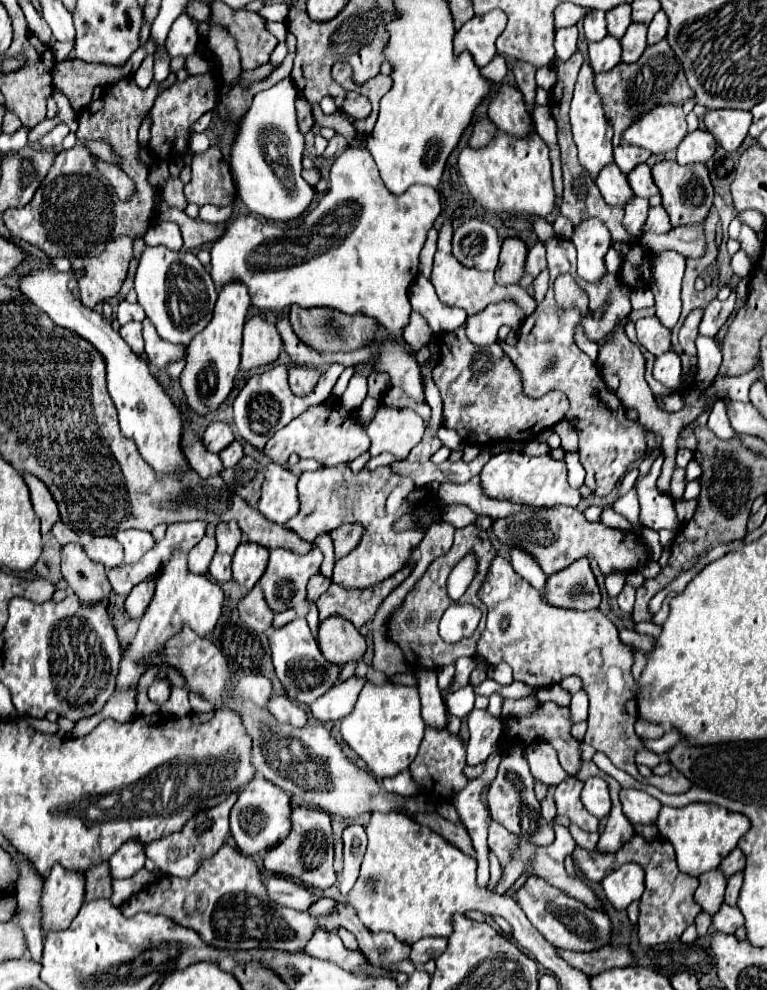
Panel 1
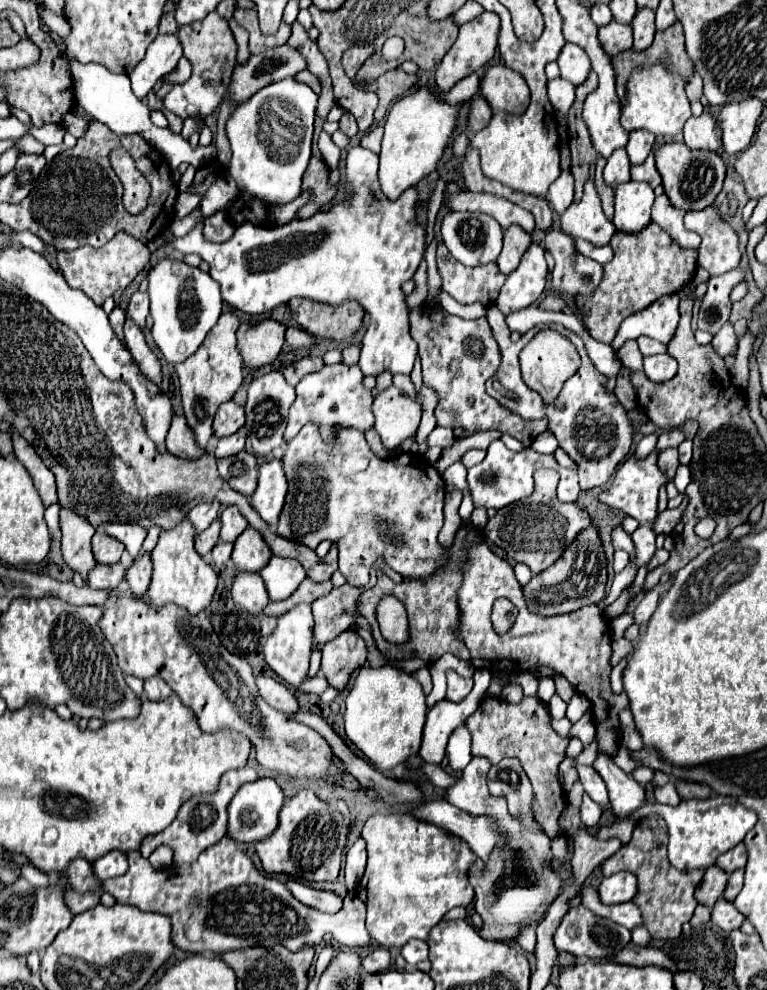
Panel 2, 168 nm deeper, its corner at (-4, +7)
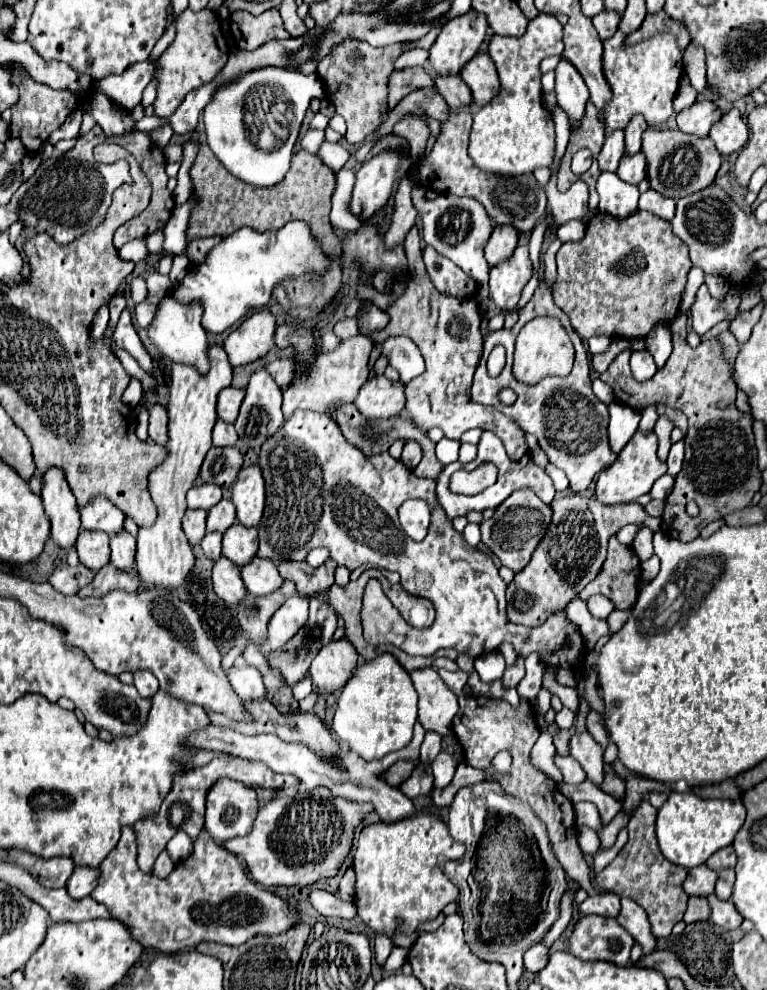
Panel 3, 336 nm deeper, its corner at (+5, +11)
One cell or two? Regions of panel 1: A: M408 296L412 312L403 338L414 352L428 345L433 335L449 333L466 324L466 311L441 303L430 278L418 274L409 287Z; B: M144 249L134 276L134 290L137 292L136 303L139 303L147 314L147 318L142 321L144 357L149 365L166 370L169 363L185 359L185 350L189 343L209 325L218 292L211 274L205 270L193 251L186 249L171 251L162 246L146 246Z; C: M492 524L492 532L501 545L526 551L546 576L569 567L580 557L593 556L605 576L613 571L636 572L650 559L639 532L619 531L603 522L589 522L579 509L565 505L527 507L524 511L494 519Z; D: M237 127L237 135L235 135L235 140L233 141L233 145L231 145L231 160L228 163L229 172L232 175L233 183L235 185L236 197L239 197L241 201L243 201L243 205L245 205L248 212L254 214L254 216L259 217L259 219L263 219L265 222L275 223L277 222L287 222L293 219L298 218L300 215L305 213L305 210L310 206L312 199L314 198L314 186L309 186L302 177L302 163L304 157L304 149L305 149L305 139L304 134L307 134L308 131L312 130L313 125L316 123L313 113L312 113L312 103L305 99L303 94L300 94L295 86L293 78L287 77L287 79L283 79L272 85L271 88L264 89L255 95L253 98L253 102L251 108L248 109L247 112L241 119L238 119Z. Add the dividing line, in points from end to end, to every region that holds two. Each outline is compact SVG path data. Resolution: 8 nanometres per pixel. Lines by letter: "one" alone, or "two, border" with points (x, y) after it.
A: two, border (412, 312), (418, 312), (427, 321), (433, 334)
B: two, border (148, 317), (156, 332), (164, 340), (175, 345), (182, 345), (185, 348)
C: one
D: two, border (299, 93), (295, 100), (295, 107), (299, 130), (303, 134)

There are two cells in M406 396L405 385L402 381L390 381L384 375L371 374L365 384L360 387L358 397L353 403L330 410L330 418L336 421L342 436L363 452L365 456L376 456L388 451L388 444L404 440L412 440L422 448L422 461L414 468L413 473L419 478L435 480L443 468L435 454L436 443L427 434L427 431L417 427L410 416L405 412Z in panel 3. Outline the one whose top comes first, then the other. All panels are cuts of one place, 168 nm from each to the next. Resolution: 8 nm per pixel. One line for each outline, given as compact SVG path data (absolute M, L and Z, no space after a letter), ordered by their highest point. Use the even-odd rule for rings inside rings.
M371 374L365 384L360 387L358 397L353 403L365 419L391 419L405 412L405 385L402 381L390 381L384 375Z
M346 403L337 409L330 410L330 418L336 421L346 441L358 448L365 456L376 456L382 452L387 452L388 444L401 440L405 442L412 440L422 448L422 461L413 470L417 477L435 480L443 468L443 464L438 461L435 454L436 443L430 439L427 431L417 427L416 423L413 423L413 419L404 413L393 416L391 419L365 419L365 416L361 415L354 403Z

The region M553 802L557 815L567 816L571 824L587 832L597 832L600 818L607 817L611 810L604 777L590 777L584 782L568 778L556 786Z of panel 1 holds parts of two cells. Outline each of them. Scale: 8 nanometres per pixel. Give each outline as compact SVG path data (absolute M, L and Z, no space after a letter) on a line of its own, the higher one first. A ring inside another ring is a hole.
M590 777L584 781L580 794L585 810L594 817L604 818L609 815L611 801L609 789L604 777Z
M568 778L556 786L553 793L553 802L557 815L567 816L571 824L578 825L587 832L597 832L600 817L590 815L580 799L584 782Z

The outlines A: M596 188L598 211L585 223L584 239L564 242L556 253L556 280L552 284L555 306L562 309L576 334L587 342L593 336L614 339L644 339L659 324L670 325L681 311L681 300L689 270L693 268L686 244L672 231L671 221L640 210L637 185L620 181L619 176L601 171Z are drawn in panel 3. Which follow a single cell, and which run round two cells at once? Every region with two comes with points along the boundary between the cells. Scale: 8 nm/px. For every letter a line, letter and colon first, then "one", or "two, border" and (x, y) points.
A: two, border (639, 209), (621, 218), (615, 217), (606, 211), (598, 211)

